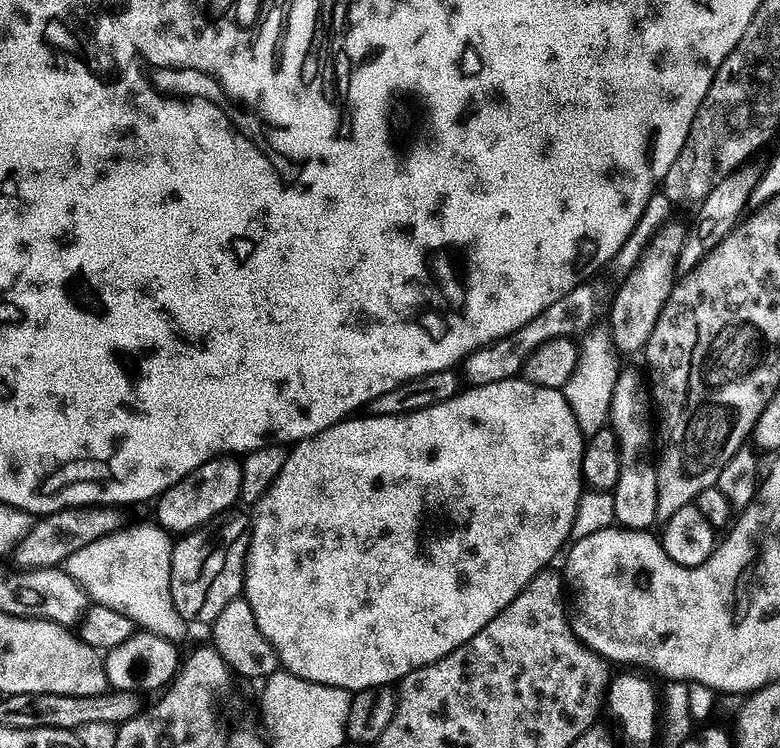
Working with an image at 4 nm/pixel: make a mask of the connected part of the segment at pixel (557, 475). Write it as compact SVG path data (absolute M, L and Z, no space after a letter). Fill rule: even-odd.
M513 378L502 382L480 382L477 385L477 388L465 387L454 398L446 398L446 402L438 402L438 406L426 406L424 409L416 409L413 412L398 413L393 416L356 414L347 420L339 420L334 426L330 426L310 438L298 440L288 448L286 466L282 466L282 470L278 470L278 478L274 478L270 490L266 494L262 494L262 498L254 505L252 547L248 549L248 561L244 567L244 591L242 593L243 599L250 602L250 610L254 610L254 620L258 622L258 628L262 630L262 634L266 634L266 638L274 646L283 671L294 674L298 678L306 678L310 682L322 682L326 686L344 688L350 694L360 692L364 688L383 688L395 685L403 680L406 674L410 674L430 662L438 662L438 658L450 654L458 646L462 646L470 638L474 638L474 634L478 634L478 630L482 630L486 626L486 622L494 619L538 573L545 571L551 565L548 563L556 555L558 555L557 557L561 555L562 549L569 543L572 535L572 523L574 522L574 514L578 510L580 493L586 488L583 474L586 437L582 434L582 430L574 418L574 410L570 410L561 389L531 384L530 381L523 378Z

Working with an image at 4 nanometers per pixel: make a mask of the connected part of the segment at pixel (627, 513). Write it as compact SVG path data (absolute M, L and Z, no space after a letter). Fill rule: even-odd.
M621 367L618 374L618 382L614 386L612 395L612 414L610 427L616 432L619 440L620 473L612 492L614 502L615 523L621 528L629 530L648 530L651 524L657 523L656 518L656 466L654 463L654 420L648 417L650 412L650 388L645 377L636 368Z

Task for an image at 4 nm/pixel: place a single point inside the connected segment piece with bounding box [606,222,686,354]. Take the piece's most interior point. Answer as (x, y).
(638, 304)

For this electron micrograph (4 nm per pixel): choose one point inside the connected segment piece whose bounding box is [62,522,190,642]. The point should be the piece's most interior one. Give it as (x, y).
(129, 570)

